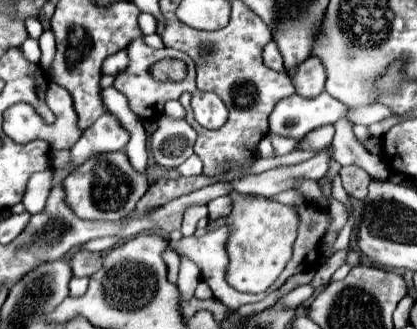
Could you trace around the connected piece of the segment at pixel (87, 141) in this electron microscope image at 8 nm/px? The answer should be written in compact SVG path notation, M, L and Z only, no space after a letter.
M103 115L89 129L85 129L83 137L73 145L71 157L75 165L83 165L87 159L111 151L123 151L129 141L129 131L119 123L115 115Z

